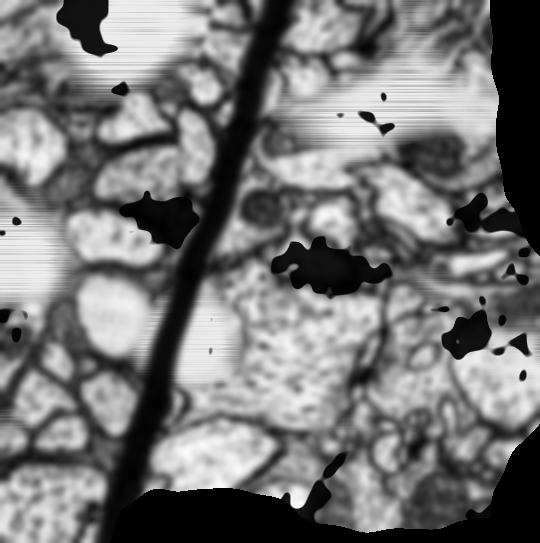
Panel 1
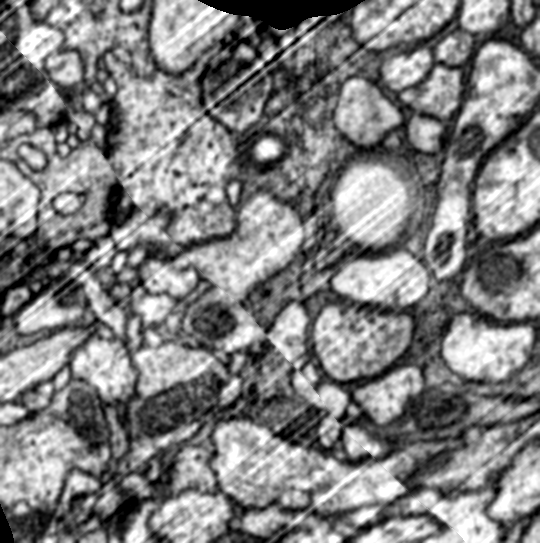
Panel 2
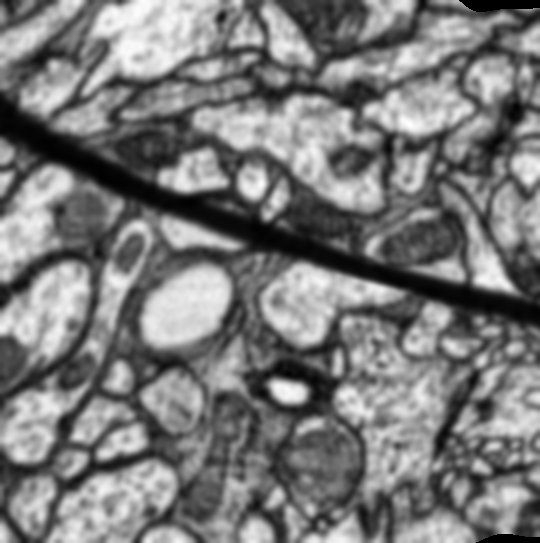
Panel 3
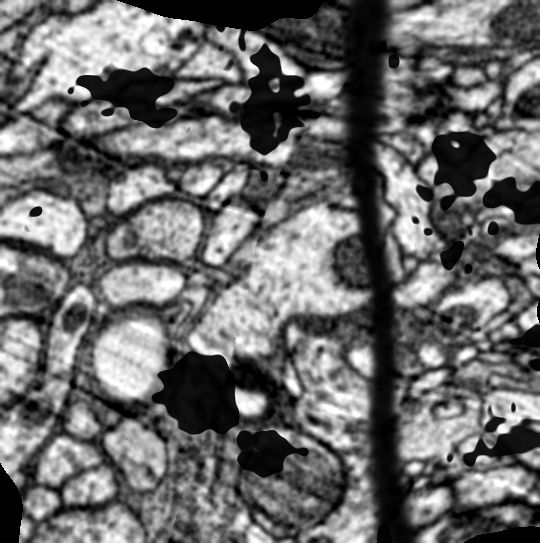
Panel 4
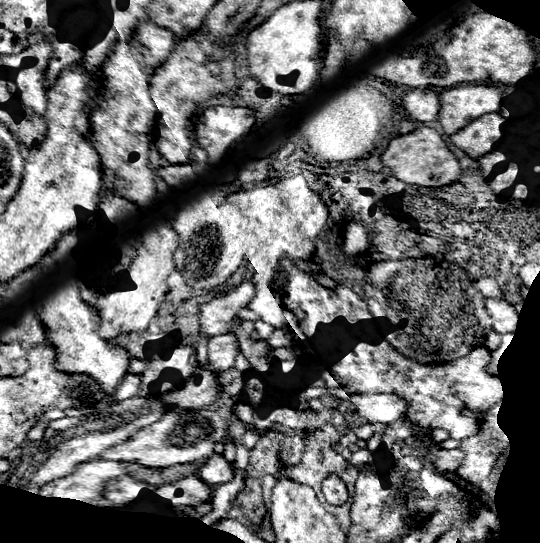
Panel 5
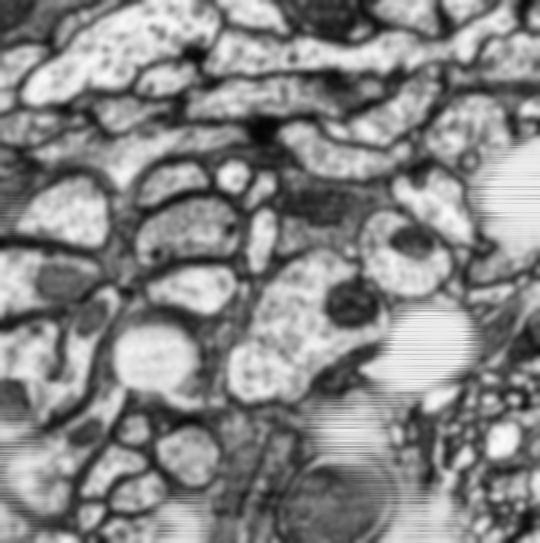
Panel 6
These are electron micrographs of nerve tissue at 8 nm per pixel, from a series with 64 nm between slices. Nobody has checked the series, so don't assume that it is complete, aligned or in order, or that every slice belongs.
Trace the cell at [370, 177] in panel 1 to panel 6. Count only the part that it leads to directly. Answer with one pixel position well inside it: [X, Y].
[430, 195]

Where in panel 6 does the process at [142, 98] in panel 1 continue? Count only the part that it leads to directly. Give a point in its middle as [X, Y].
[170, 180]

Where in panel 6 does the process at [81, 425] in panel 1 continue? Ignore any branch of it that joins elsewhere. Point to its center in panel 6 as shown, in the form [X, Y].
[135, 495]

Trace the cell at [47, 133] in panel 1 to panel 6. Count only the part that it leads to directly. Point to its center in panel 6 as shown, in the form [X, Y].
[74, 213]

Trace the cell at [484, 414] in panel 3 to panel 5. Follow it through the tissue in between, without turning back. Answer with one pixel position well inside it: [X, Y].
[319, 456]

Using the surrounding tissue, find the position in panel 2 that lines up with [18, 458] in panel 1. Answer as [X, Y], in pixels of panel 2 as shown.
[440, 39]

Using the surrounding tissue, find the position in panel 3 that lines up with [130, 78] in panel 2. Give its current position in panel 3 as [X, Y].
[418, 476]

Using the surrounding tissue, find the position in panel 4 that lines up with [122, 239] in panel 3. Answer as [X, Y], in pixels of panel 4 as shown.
[68, 301]

